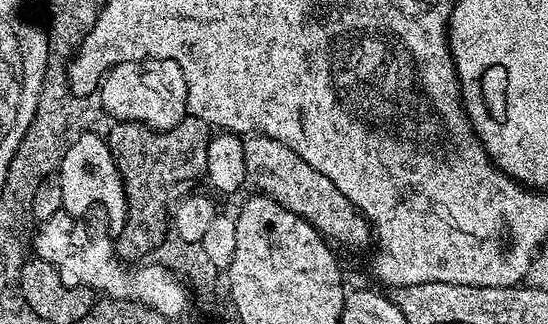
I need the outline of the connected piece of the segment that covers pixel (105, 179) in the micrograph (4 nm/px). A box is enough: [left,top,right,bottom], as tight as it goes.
[57,133,127,235]

